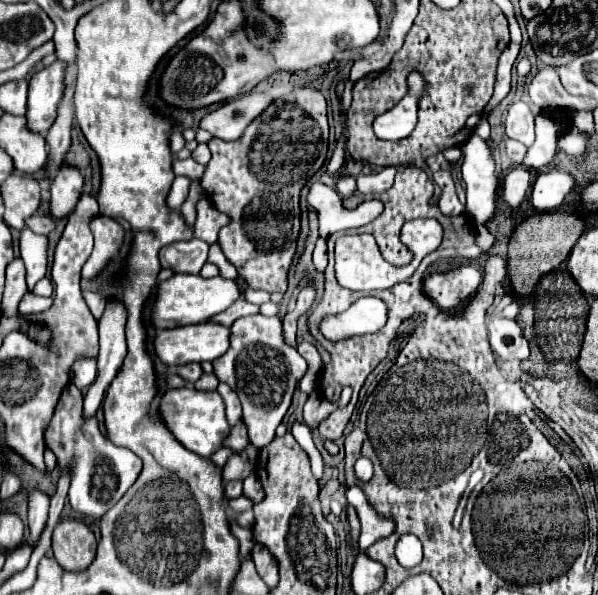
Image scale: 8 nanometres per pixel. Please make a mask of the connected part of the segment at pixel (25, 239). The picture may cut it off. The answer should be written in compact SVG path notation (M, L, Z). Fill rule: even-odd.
M29 229L21 231L21 259L27 269L27 285L33 287L47 271L47 237Z

